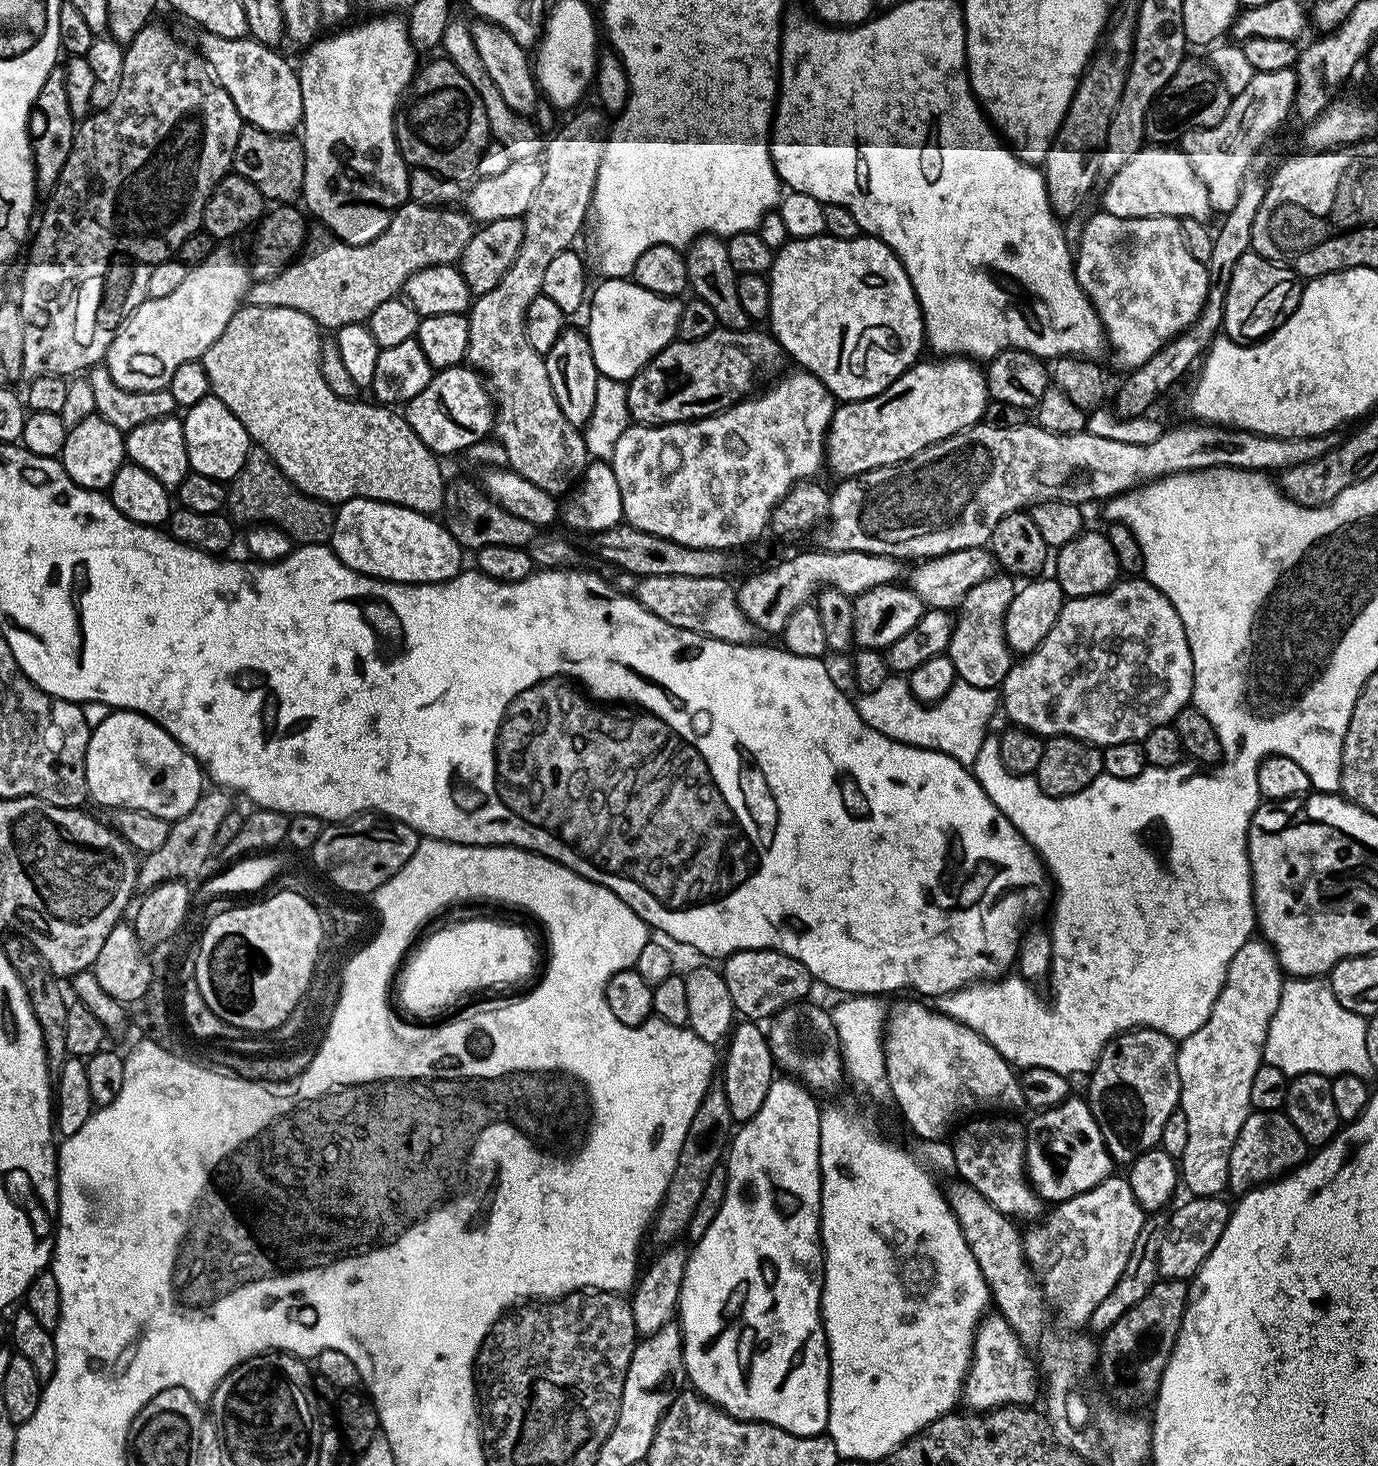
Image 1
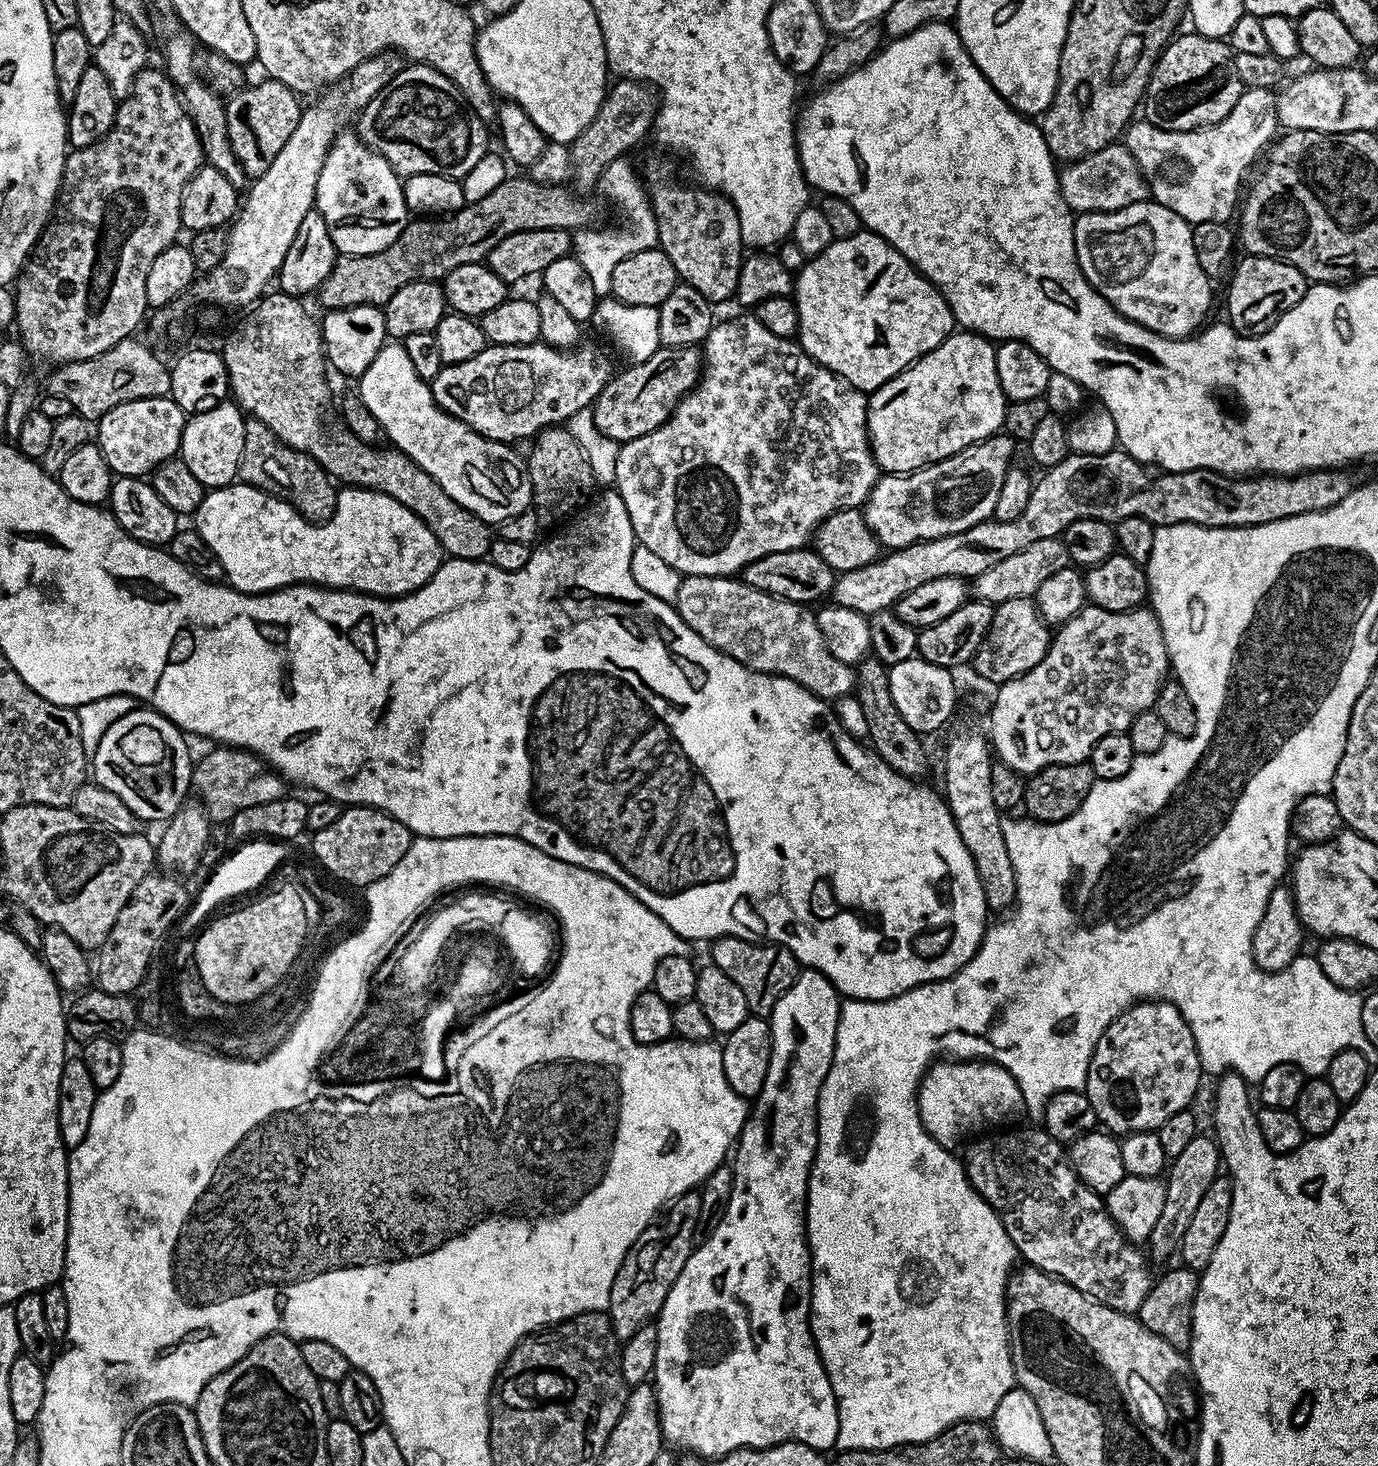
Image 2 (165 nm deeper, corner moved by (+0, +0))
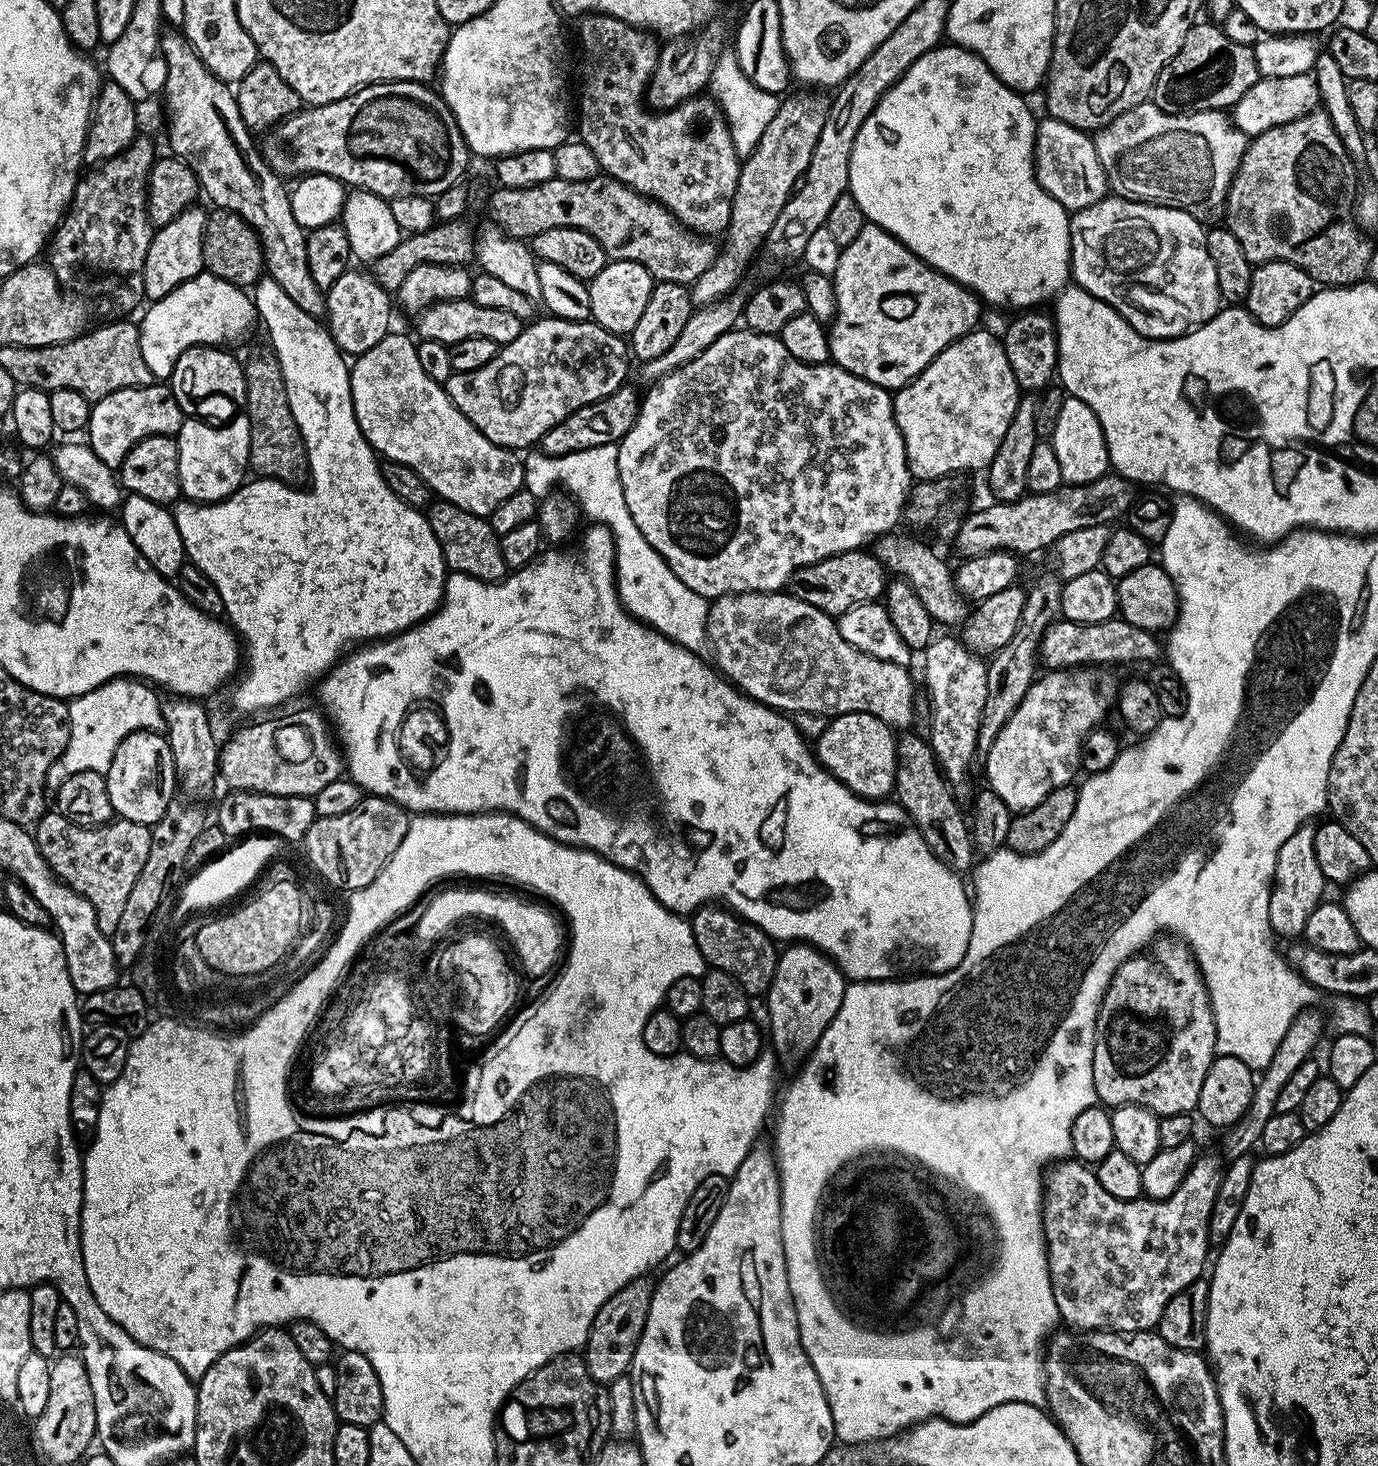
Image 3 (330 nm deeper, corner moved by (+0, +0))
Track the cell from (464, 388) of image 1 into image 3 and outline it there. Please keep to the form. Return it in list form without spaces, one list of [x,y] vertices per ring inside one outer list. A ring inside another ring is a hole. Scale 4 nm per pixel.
[[[545,315],[545,320],[536,318],[531,321],[518,334],[518,338],[514,338],[514,342],[503,345],[497,351],[495,358],[490,362],[486,362],[486,366],[478,366],[478,370],[470,370],[469,372],[453,372],[452,377],[448,380],[446,391],[449,398],[454,402],[454,406],[458,406],[458,410],[462,410],[462,414],[466,414],[466,418],[474,427],[477,428],[486,438],[490,438],[490,442],[500,444],[503,448],[511,448],[513,450],[521,450],[520,448],[528,448],[539,445],[540,439],[547,434],[551,428],[558,426],[558,422],[566,419],[571,412],[578,410],[582,406],[590,406],[594,402],[598,402],[602,398],[606,398],[610,394],[614,394],[619,388],[625,387],[628,376],[628,360],[630,361],[630,348],[626,343],[625,337],[616,336],[610,330],[606,330],[602,326],[592,323],[591,319],[586,320],[559,320],[557,316]]]

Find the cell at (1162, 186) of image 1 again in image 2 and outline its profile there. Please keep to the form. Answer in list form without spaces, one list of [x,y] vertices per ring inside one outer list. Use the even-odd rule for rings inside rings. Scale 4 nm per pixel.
[[[1123,143],[1107,144],[1102,150],[1065,163],[1058,172],[1060,193],[1073,213],[1113,212],[1149,199],[1150,185]]]

